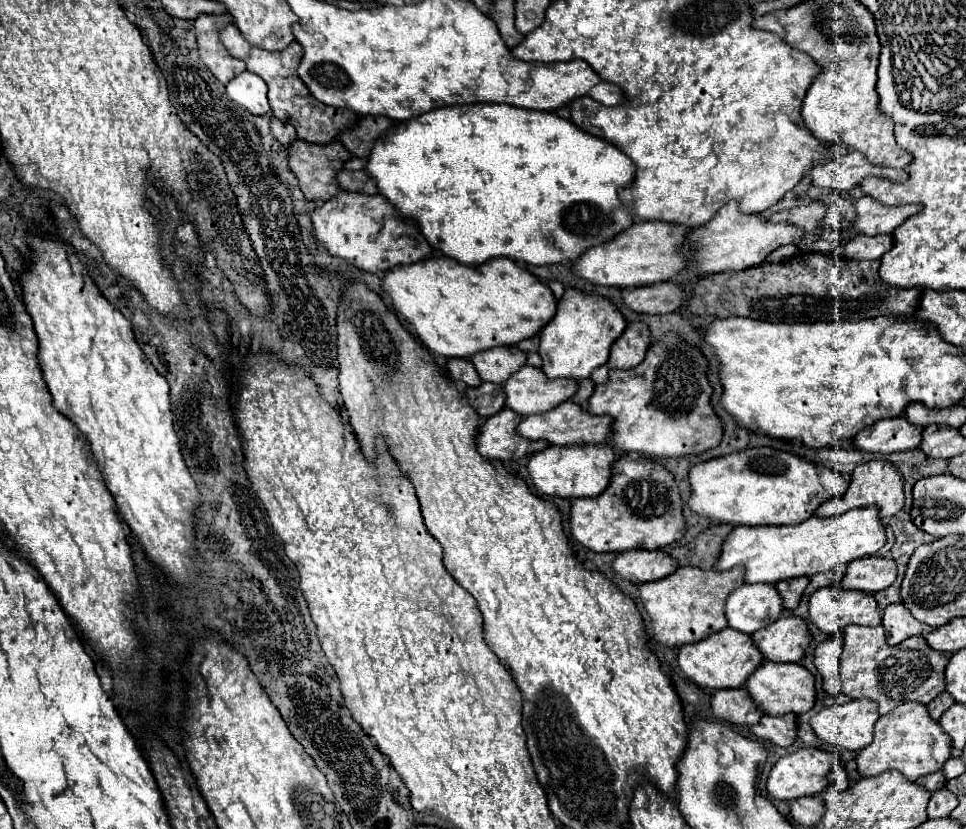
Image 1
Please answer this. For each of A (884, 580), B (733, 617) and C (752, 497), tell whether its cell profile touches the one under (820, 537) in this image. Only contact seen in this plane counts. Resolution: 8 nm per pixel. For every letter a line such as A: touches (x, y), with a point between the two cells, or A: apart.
A: touches (861, 557)
B: touches (759, 582)
C: touches (773, 525)

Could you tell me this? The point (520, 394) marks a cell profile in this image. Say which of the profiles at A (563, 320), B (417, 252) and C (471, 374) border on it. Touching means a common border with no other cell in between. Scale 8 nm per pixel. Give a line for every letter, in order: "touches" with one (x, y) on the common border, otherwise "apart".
A: touches (556, 378)
B: apart
C: apart

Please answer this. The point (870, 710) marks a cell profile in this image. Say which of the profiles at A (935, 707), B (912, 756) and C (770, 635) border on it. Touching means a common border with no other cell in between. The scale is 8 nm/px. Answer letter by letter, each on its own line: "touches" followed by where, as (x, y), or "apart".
A: apart
B: touches (872, 736)
C: apart

